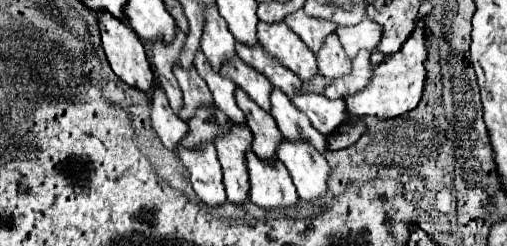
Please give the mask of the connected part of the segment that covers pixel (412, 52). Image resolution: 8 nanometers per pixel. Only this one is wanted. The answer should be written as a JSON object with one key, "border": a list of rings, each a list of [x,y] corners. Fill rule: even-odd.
{"border":[[[425,18],[417,20],[417,28],[413,30],[411,38],[401,46],[399,52],[395,54],[371,54],[371,62],[373,62],[373,70],[375,70],[375,78],[371,80],[371,84],[361,90],[359,94],[347,96],[347,110],[351,114],[351,118],[359,118],[359,116],[377,116],[377,118],[393,118],[399,114],[405,114],[413,108],[417,108],[421,96],[423,96],[423,86],[425,86],[425,78],[427,78],[427,70],[425,70],[425,62],[427,62],[427,30],[425,30]]]}

